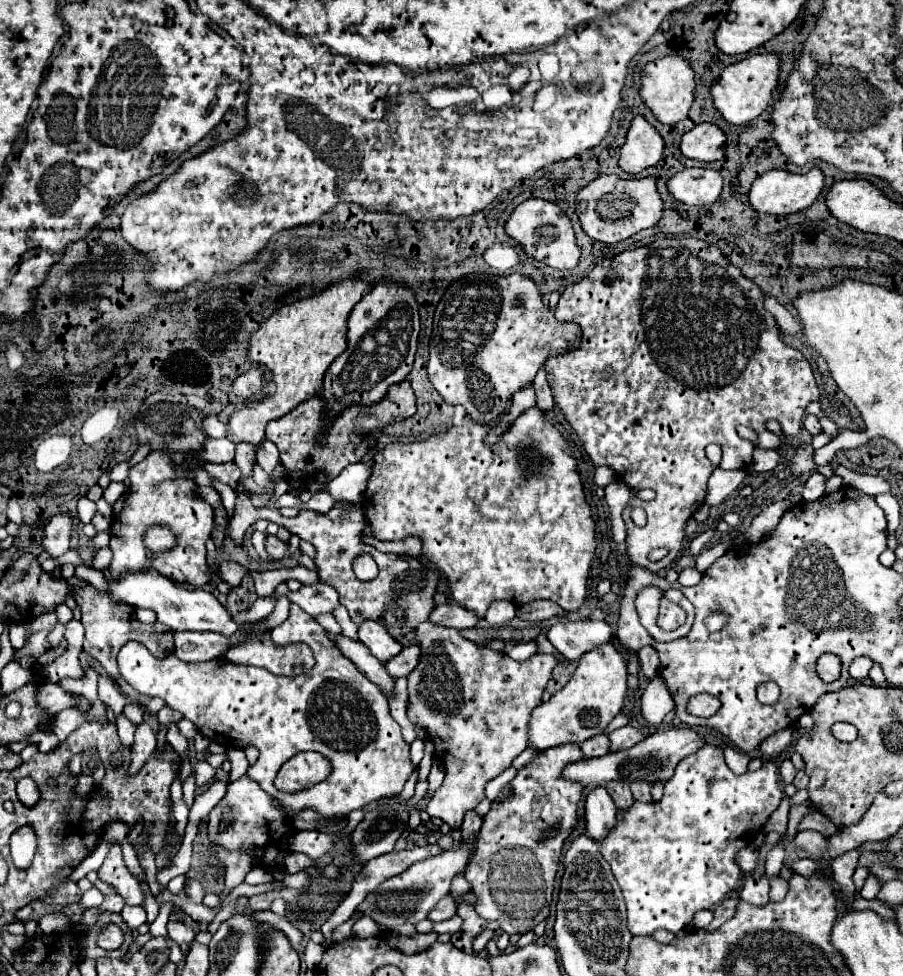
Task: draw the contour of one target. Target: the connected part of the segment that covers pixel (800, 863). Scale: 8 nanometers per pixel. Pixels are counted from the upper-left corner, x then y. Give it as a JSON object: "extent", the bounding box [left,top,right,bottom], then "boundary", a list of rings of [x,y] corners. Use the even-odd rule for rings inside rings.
{"extent":[791,860,815,876],"boundary":[[[795,860],[793,866],[791,866],[791,870],[797,872],[797,874],[807,876],[807,874],[813,874],[813,870],[815,870],[815,862],[813,862],[813,860]]]}

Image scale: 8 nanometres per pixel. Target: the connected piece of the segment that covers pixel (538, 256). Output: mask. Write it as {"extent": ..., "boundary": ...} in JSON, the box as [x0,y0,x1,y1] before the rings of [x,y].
{"extent":[505,198,581,270],"boundary":[[[531,198],[531,200],[519,204],[513,210],[513,214],[509,216],[509,220],[505,224],[505,232],[525,250],[525,254],[529,258],[545,262],[547,266],[551,266],[555,270],[573,270],[579,264],[581,252],[579,252],[579,246],[575,244],[573,226],[571,226],[569,218],[565,216],[565,212],[553,202]]]}

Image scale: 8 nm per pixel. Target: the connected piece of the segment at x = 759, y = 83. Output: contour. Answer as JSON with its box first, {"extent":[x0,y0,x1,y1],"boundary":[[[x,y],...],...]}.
{"extent":[711,54,779,124],"boundary":[[[751,54],[735,64],[723,68],[719,78],[711,86],[715,108],[729,124],[749,124],[773,102],[773,90],[779,78],[779,56],[775,54]]]}

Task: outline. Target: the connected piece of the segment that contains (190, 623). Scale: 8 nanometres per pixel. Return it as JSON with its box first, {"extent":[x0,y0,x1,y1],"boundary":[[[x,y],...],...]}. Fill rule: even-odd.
{"extent":[95,566,235,636],"boundary":[[[109,566],[95,568],[95,570],[99,570],[105,576],[107,584],[109,584],[107,594],[113,598],[115,604],[127,604],[133,608],[149,608],[157,614],[157,620],[161,624],[169,626],[171,630],[207,630],[207,632],[219,632],[223,636],[233,636],[233,632],[235,632],[235,622],[231,620],[231,614],[207,590],[181,588],[173,580],[169,580],[167,576],[159,574],[153,568],[143,570],[143,572],[129,570],[129,572],[121,572],[117,576],[113,576]]]}

